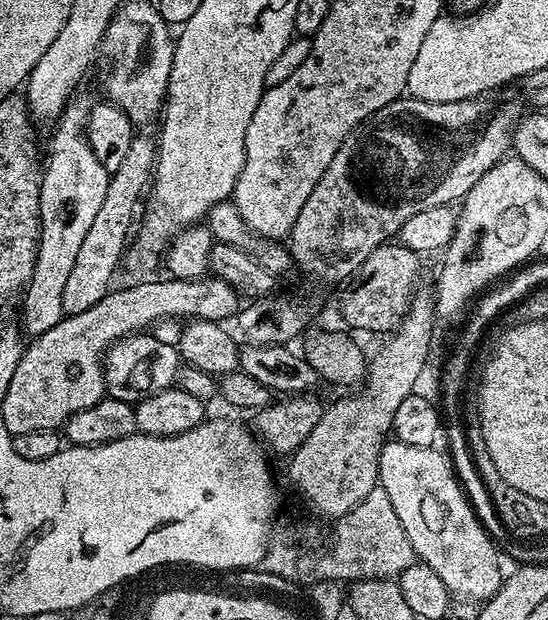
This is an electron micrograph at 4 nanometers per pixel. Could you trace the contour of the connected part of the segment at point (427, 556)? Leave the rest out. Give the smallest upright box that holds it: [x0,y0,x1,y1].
[378,441,504,602]

